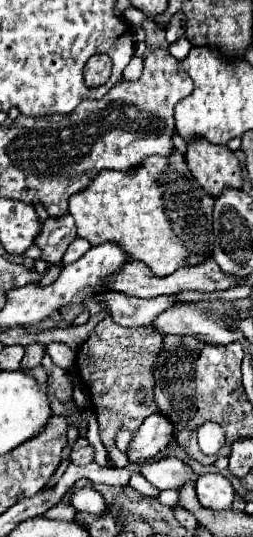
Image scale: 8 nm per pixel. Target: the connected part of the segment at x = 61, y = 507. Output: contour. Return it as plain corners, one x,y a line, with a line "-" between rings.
59,503
59,505
55,505
53,509
49,509
47,513
45,513
45,517
47,519
57,519
57,521
71,521
73,517
75,517
75,507
73,505
69,505
69,503

